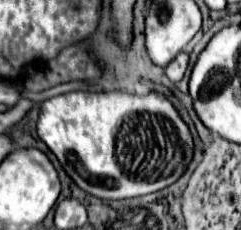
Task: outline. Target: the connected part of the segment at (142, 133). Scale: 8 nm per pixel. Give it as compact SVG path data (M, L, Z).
M114 90L114 92L68 92L68 94L60 94L60 96L54 96L46 102L42 102L42 114L38 118L38 136L46 142L46 146L56 154L58 162L64 166L66 174L82 188L86 190L88 194L96 196L96 198L102 198L102 200L122 200L122 198L134 198L134 196L144 196L144 194L152 194L152 192L158 192L170 184L174 184L182 174L184 170L188 168L188 164L192 162L192 156L194 156L194 140L192 140L192 134L190 134L190 128L188 124L182 120L182 116L178 114L178 110L174 108L174 104L160 92L148 92L146 96L136 96L136 94L128 94L128 92L120 92L120 90Z

